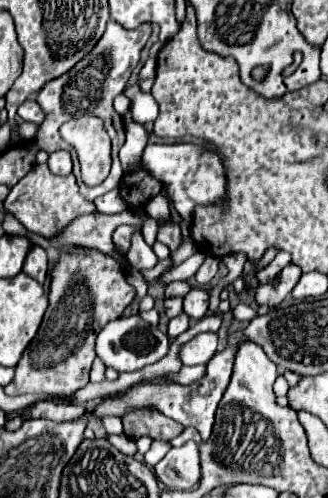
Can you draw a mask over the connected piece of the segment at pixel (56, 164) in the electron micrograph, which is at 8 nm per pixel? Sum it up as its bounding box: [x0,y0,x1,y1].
[48,150,72,174]

